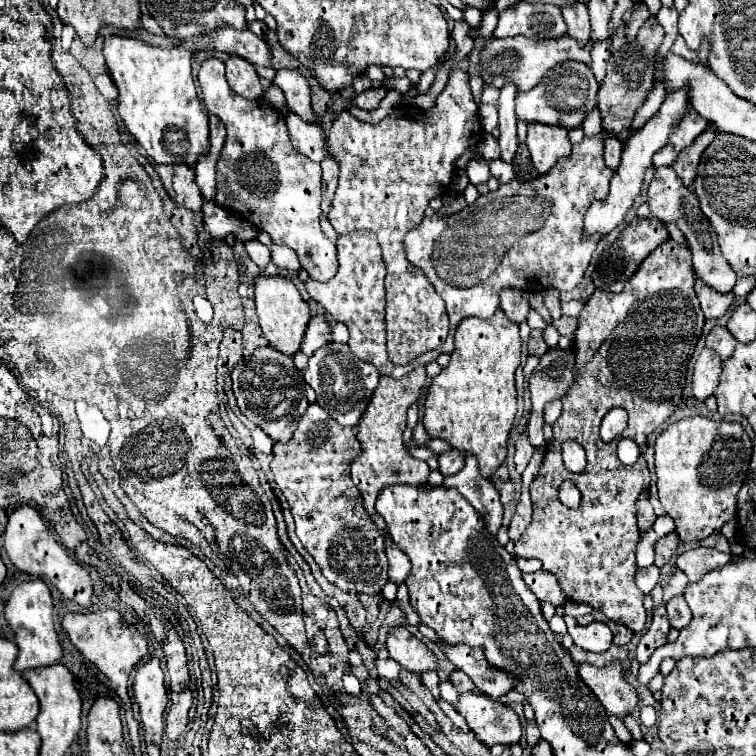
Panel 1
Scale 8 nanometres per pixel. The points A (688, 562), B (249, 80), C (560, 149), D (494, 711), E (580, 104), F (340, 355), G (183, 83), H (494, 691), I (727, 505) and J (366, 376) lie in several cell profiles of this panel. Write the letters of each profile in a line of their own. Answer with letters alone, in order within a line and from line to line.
A
B
C
D
E
F J
G
H
I

